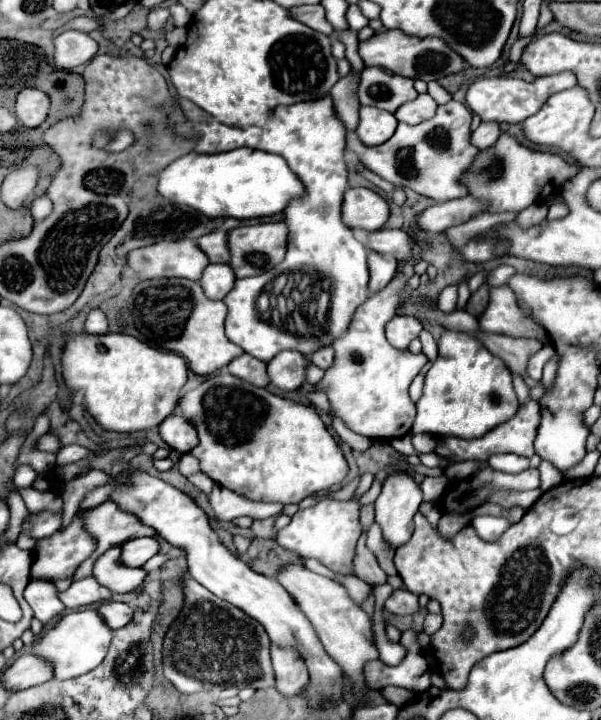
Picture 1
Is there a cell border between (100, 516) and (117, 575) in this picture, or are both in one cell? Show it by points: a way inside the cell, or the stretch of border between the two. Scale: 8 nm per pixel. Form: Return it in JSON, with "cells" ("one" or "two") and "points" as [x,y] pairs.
{"cells":"two","points":[[92,576],[93,565],[95,564],[97,557],[99,557],[99,555],[102,554],[102,552],[108,551],[113,547],[120,547]]}

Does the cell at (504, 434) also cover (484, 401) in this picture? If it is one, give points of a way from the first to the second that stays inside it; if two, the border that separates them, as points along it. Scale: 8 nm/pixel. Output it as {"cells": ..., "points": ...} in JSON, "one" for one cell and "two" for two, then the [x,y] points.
{"cells":"two","points":[[475,439],[482,437],[485,433],[491,431],[493,427],[499,426],[501,423],[511,419],[511,417],[514,417],[519,405]]}

